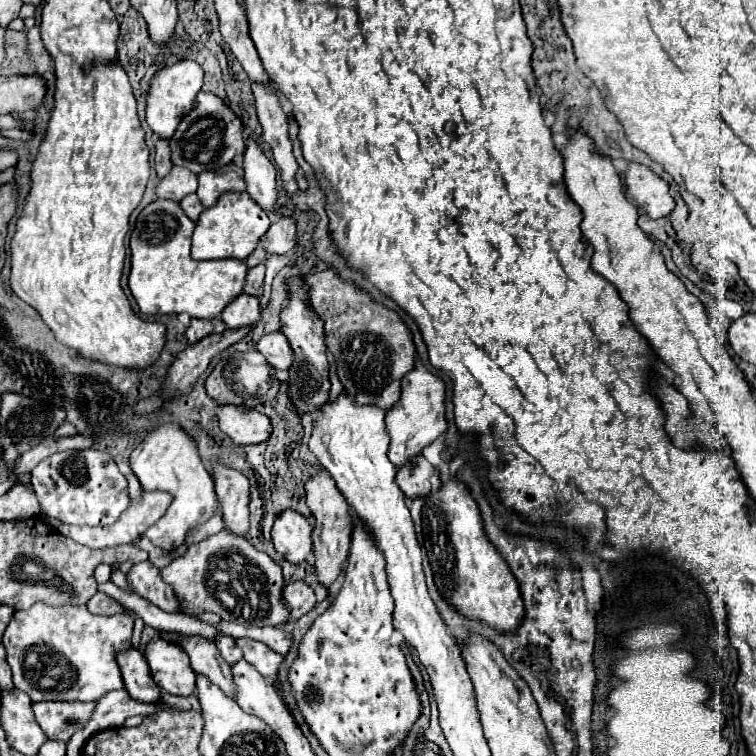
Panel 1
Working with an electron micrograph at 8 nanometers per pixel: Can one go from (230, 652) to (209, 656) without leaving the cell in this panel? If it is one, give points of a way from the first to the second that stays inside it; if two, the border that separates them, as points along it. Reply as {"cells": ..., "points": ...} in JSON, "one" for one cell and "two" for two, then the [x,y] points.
{"cells":"two","points":[[215,642],[217,649],[221,654],[221,657],[228,664],[232,664]]}

